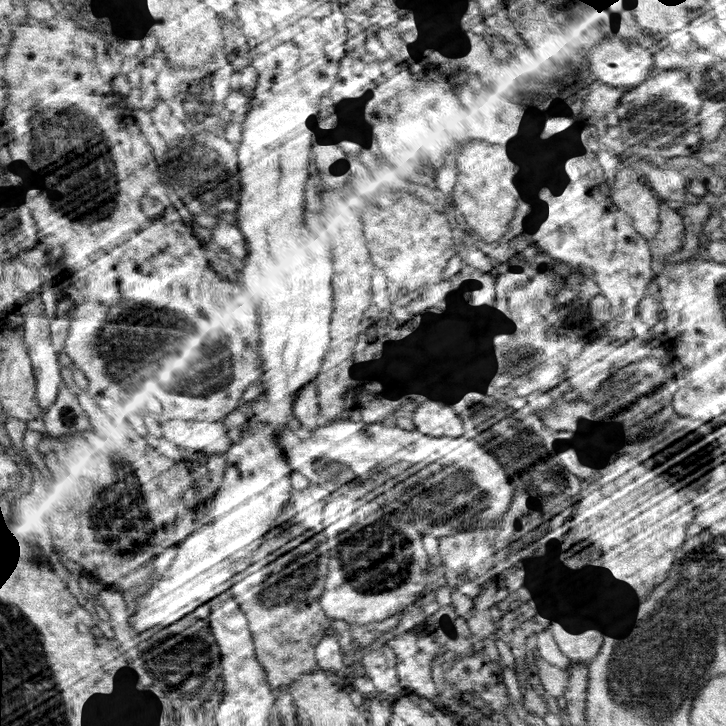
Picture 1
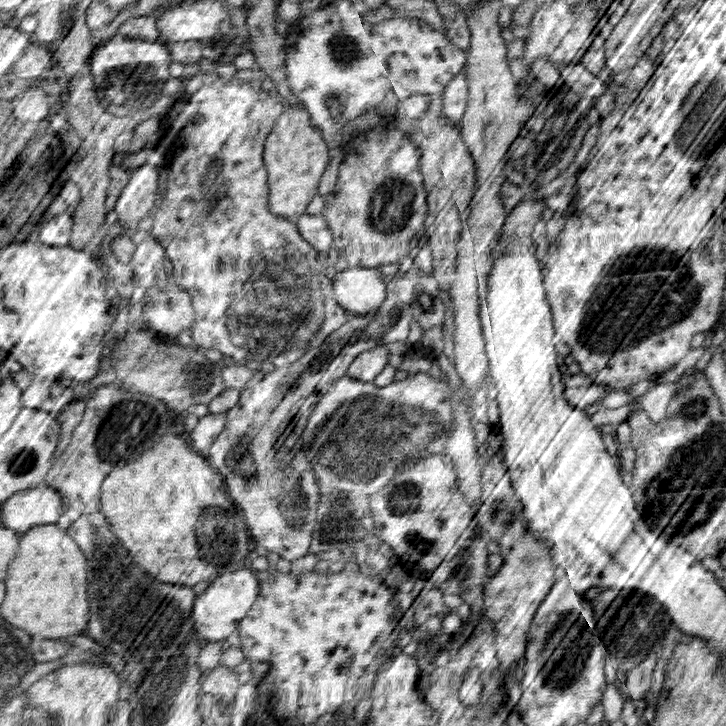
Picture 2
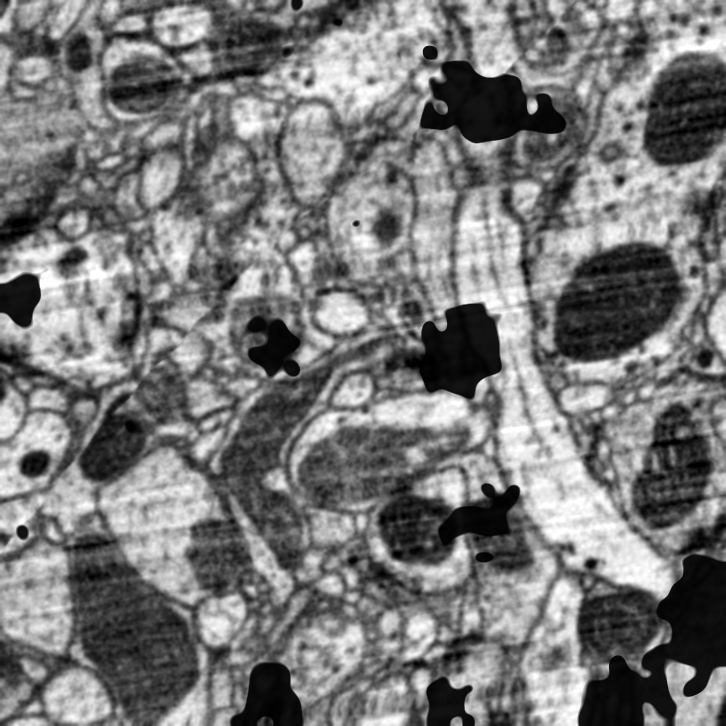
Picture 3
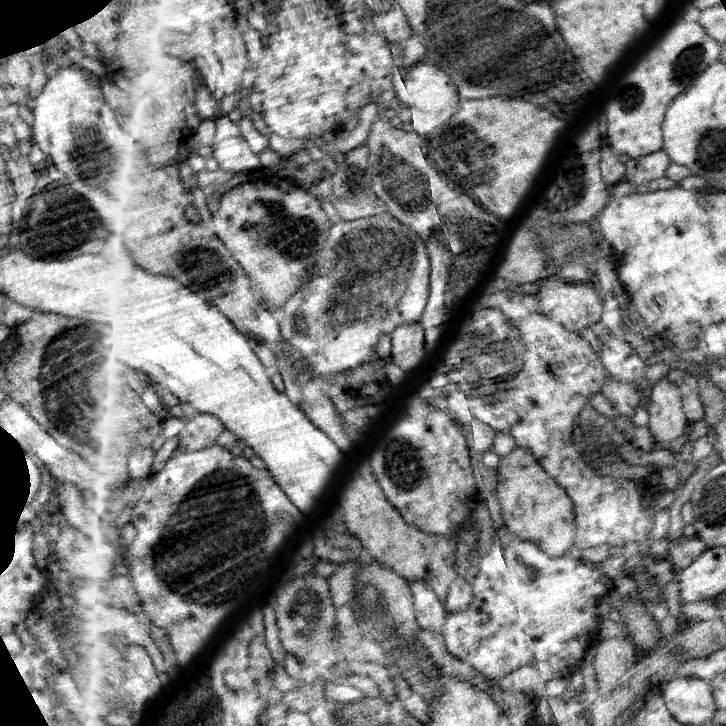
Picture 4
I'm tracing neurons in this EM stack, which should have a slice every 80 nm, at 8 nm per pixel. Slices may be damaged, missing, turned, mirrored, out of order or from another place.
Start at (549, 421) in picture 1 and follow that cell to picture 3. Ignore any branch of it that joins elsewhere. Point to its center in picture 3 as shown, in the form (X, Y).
(200, 398)

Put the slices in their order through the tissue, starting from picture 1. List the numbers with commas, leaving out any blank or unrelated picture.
1, 3, 4, 2

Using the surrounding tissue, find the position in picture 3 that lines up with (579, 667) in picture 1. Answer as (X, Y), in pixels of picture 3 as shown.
(219, 647)

